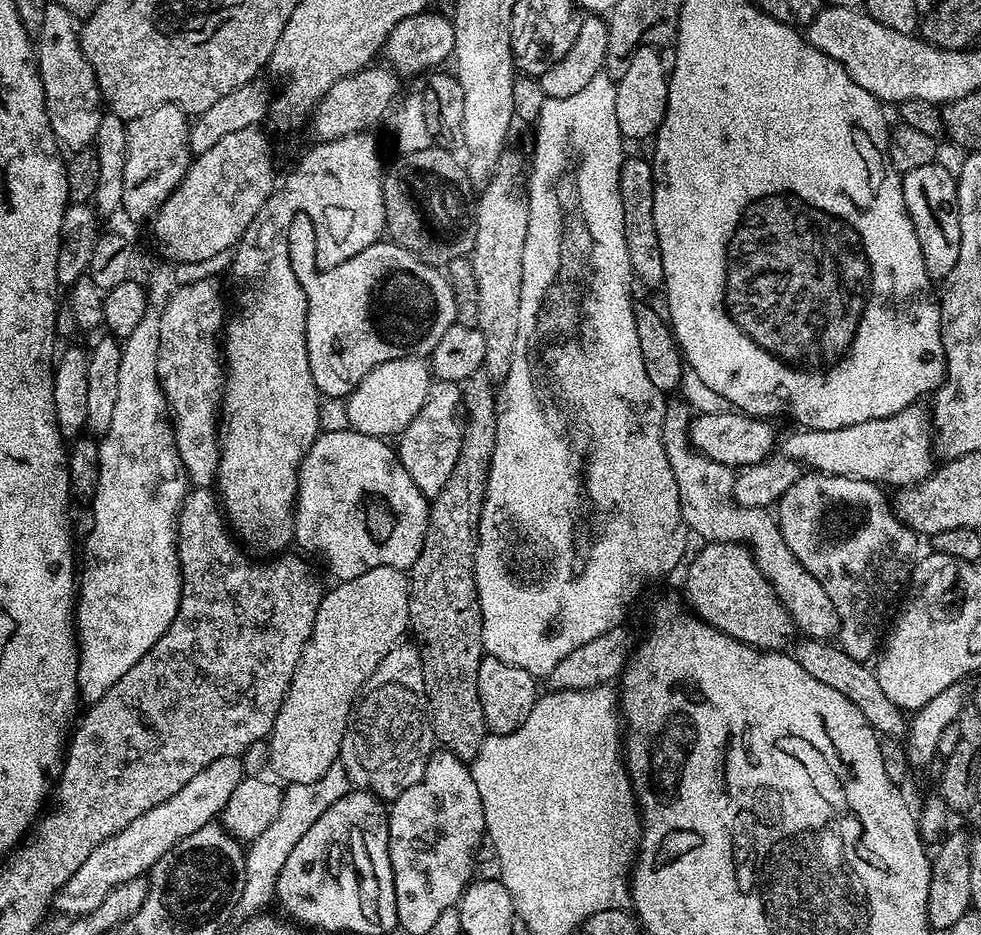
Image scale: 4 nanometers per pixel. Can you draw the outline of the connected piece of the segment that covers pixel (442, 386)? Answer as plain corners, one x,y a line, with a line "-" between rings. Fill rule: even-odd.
437,379
428,391
422,410
414,414
414,422
406,425
398,436
400,465
406,474
410,474
414,486
418,486
423,496
434,497
440,493
442,486
446,486
450,470
454,470
454,462
458,462
458,450
462,450
463,437
460,385
454,381

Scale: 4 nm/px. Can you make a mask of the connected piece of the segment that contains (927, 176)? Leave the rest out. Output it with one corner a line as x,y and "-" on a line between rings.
933,162
903,173
900,182
906,210
918,234
918,246
922,246
922,262
926,262
928,277
933,282
943,281
954,270
954,262
958,262
960,211
956,201
956,181
953,173

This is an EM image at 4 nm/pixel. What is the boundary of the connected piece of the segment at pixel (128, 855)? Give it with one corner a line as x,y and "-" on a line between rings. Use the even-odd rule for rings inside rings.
223,756
218,762
210,762
206,770
198,770
174,798
166,798
166,802
158,802
154,810
146,810
126,826
126,830
118,830
114,838
106,838
102,846
91,852
90,858
78,866
78,870
56,891
54,908
60,912
69,912
69,917
84,916
87,912
98,910
102,906
102,898
110,890
127,880
141,879
152,871
154,862
162,858
180,840
185,840
194,834
194,830
202,830
202,826
213,823
223,813
226,802
230,802
230,794
238,790
243,772
243,762
240,756

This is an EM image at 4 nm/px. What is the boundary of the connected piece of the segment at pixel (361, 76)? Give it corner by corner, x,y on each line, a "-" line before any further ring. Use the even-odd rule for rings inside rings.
369,66
334,82
330,90
318,101
310,117
310,125
316,131
315,139
323,142
326,140
341,140
343,136
352,136
356,132
363,132
375,120
384,116
388,107
391,109
401,95
401,77
391,67
376,68
-
396,95
397,98
396,98
-
392,104
392,105
391,105

